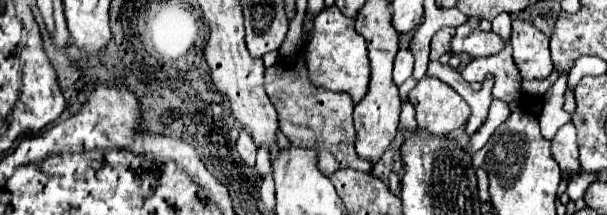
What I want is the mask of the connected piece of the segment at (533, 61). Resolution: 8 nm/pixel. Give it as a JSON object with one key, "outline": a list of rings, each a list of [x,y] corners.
{"outline":[[[511,22],[511,46],[513,60],[525,80],[547,78],[553,72],[549,38],[545,38],[531,22]]]}

